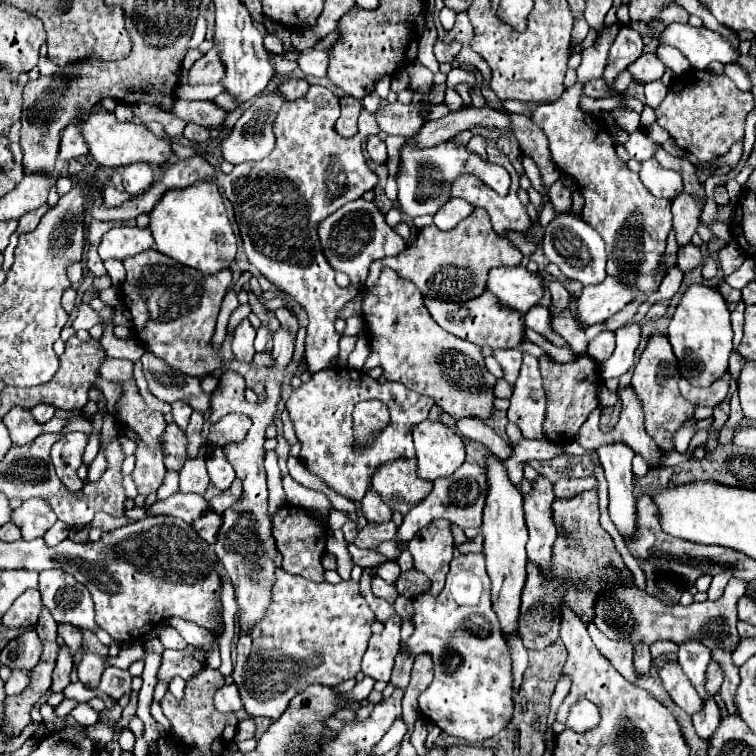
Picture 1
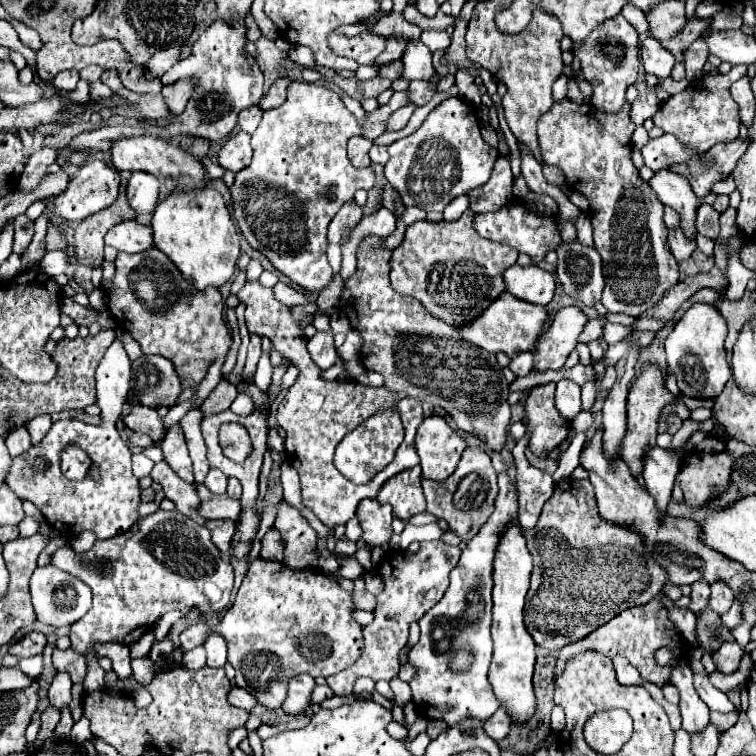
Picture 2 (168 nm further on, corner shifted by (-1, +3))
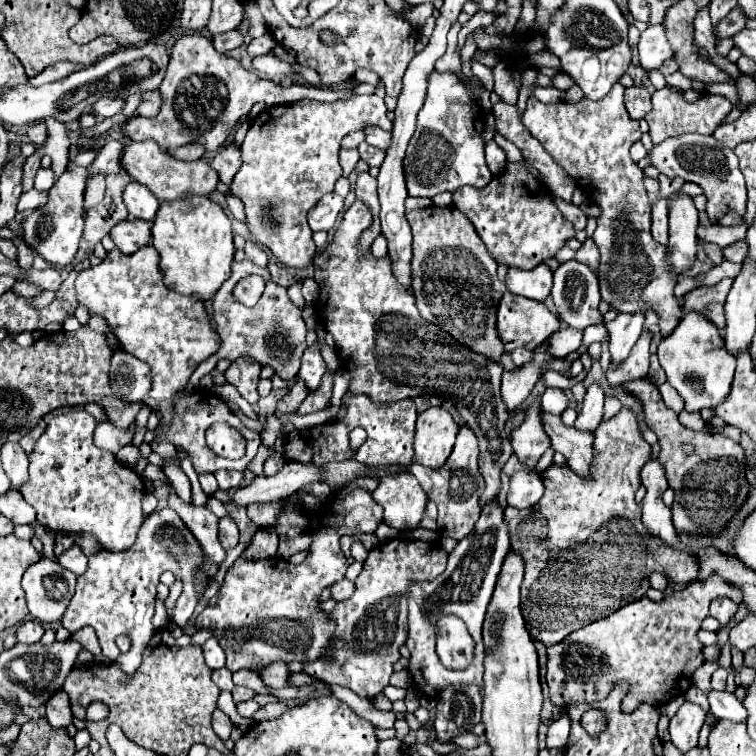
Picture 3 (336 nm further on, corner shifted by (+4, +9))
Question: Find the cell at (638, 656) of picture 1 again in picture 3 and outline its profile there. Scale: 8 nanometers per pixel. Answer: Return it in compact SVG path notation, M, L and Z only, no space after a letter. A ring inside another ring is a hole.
M708 576L700 582L690 582L686 590L674 592L666 596L662 602L652 602L646 596L636 600L634 604L628 604L620 608L618 612L610 614L608 618L602 618L586 628L580 628L566 636L562 642L548 646L548 688L550 688L550 700L554 706L566 712L570 704L584 704L584 702L596 702L604 700L616 682L628 684L628 694L622 698L622 712L630 714L640 704L652 704L662 706L670 702L672 698L684 694L692 686L692 676L700 664L704 664L704 644L698 638L698 630L702 620L708 616L708 606L716 598L730 598L732 602L742 602L742 590L734 588L728 580L722 580L720 576Z

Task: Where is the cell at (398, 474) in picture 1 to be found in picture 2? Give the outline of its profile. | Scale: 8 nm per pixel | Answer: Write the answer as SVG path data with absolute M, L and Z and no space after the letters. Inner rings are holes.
M413 466L389 478L381 486L377 500L381 504L391 504L393 516L401 520L425 512L425 496L421 490L421 466Z

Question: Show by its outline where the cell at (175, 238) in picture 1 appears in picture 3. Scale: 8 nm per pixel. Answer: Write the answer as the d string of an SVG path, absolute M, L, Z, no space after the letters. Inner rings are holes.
M186 196L174 202L164 202L156 214L154 226L152 226L152 244L160 254L160 270L164 276L166 288L172 288L174 292L180 294L192 294L198 300L206 302L214 298L222 282L230 278L230 264L234 260L234 244L232 244L232 228L230 220L224 214L224 210L214 204L206 196Z

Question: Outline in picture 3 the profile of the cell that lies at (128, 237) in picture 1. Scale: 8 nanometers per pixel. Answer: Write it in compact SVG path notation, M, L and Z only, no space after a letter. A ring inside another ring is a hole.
M128 218L124 222L118 222L112 228L110 236L112 236L112 240L120 252L132 254L138 248L150 244L150 238L152 238L150 230L152 230L150 222L144 222L138 218Z

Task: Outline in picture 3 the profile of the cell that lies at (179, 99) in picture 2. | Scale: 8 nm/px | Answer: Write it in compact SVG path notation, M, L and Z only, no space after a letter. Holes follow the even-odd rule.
M158 90L144 92L142 94L142 102L136 108L136 114L138 116L154 116L154 112L158 112L160 106L162 106L162 98L160 98Z

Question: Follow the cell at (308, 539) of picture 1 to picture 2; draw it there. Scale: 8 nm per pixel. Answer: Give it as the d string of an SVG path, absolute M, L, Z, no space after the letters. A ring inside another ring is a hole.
M281 506L273 524L285 540L285 564L293 570L317 568L317 534L293 506Z

